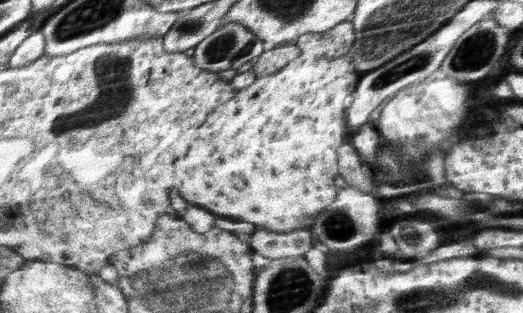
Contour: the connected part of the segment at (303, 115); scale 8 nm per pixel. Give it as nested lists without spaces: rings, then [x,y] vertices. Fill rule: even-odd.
[[[303,50],[299,58],[292,60],[280,71],[263,78],[256,77],[252,84],[240,89],[235,98],[230,99],[223,106],[216,107],[216,110],[207,116],[207,120],[202,126],[195,131],[188,132],[189,138],[184,145],[184,150],[175,162],[174,184],[180,195],[190,205],[202,207],[208,212],[214,212],[214,214],[220,214],[220,216],[230,216],[230,219],[248,221],[256,226],[274,230],[274,232],[290,232],[299,228],[312,231],[315,220],[328,206],[335,202],[336,192],[338,192],[338,188],[334,186],[334,178],[338,176],[339,171],[339,168],[336,168],[336,150],[339,150],[345,142],[347,108],[351,107],[354,92],[358,90],[356,87],[358,72],[352,66],[354,64],[352,59],[355,58],[355,55],[357,55],[356,50],[352,50],[344,53],[340,60],[332,58],[332,62],[330,62],[326,55],[316,55],[316,53]]]

